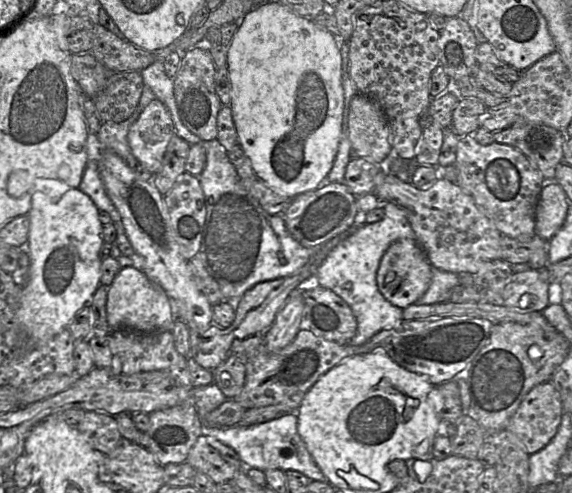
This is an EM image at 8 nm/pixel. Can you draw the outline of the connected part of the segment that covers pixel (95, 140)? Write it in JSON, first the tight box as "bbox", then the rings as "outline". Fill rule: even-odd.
{"bbox":[89,85,155,173],"outline":[[[145,85],[138,106],[128,119],[119,123],[103,122],[97,134],[89,133],[89,160],[97,160],[100,152],[111,151],[120,156],[136,172],[148,173],[147,170],[140,168],[139,161],[133,156],[127,136],[130,126],[155,98],[154,92]]]}

